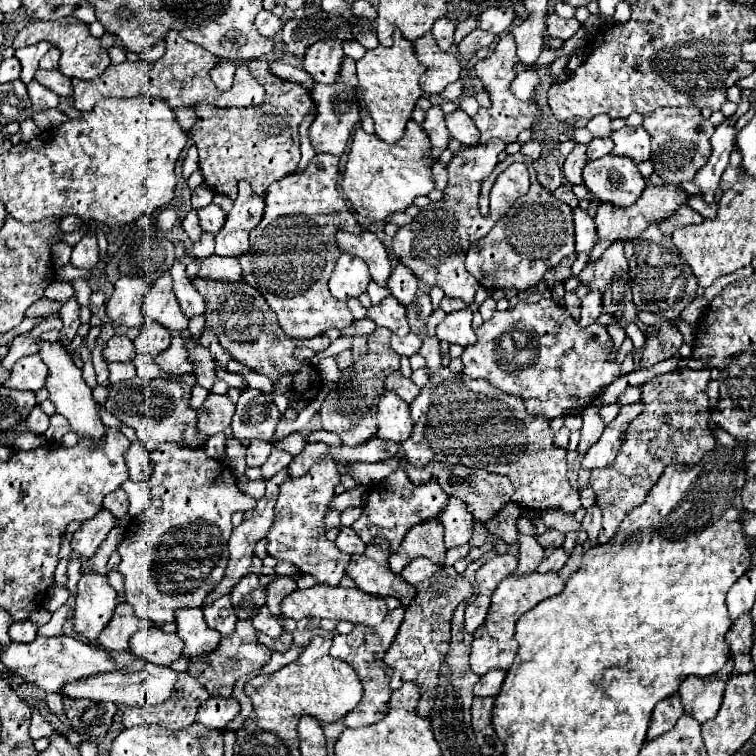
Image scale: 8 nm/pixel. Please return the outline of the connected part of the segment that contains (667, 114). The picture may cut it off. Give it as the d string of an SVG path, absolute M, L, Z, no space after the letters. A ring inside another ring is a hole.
M664 107L656 109L652 113L642 115L644 123L642 127L652 137L652 157L654 171L666 181L666 183L682 183L692 181L694 175L700 171L700 167L708 161L712 153L710 137L714 133L714 125L700 115L700 109L696 107Z

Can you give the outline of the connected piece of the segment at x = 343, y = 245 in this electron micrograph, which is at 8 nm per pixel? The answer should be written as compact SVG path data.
M364 231L360 237L352 235L352 233L340 233L338 235L338 245L342 251L354 255L354 257L360 257L370 273L372 273L372 279L380 285L380 287L386 287L386 281L390 277L390 255L384 247L384 243L370 231Z

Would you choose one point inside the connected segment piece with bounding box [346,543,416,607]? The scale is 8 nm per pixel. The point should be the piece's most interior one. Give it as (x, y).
(370, 570)

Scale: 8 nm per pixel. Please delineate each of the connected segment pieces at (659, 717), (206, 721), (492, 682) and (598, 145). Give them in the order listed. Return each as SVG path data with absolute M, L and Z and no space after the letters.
M674 693L672 697L660 701L652 713L652 721L650 721L650 729L648 729L648 739L646 741L652 741L656 737L660 737L662 733L670 731L676 721L680 719L680 715L684 713L684 707L682 707L682 701L680 701L680 695Z
M210 697L200 707L196 721L210 729L224 729L240 713L240 703L234 697Z
M492 669L486 675L482 675L480 681L474 685L476 697L496 697L500 693L504 677L506 677L504 669Z
M592 139L588 143L588 157L590 159L600 159L604 155L610 155L612 147L614 147L614 143L610 139Z

